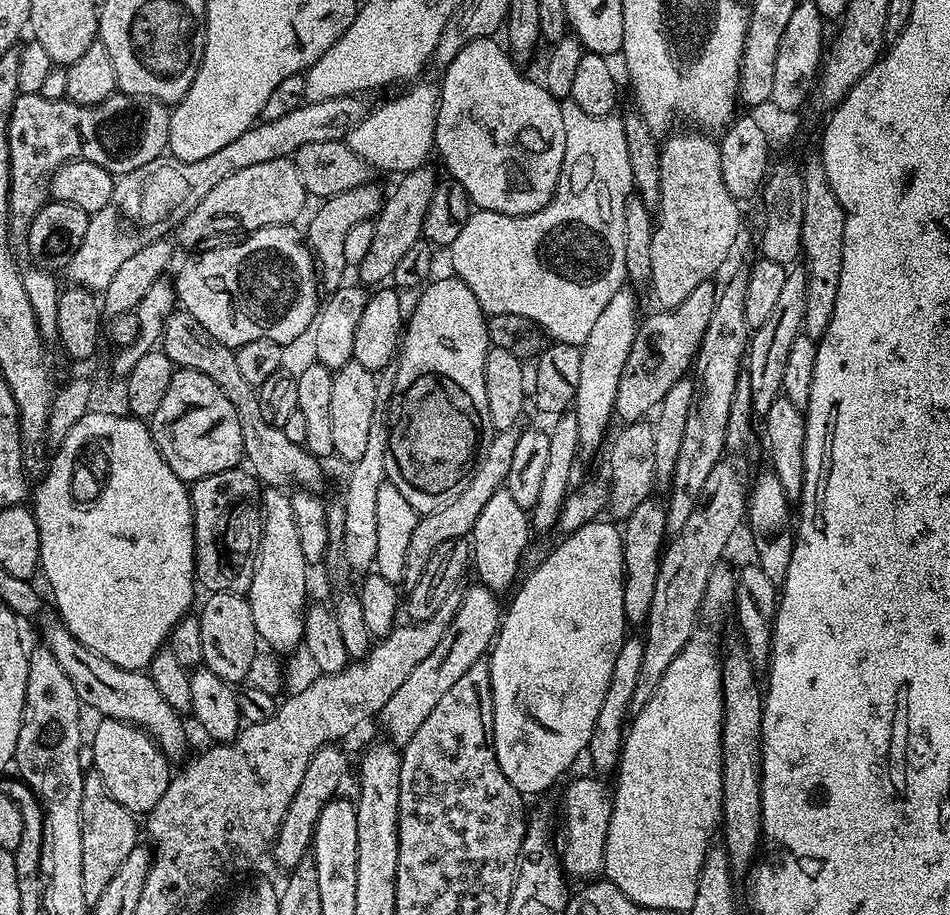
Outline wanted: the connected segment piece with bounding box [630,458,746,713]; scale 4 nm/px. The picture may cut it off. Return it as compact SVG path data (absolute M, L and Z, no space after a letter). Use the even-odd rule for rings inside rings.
M722 458L710 470L706 477L706 482L702 485L702 494L698 494L698 503L694 506L694 511L690 513L690 518L686 521L686 526L678 530L667 541L666 547L660 558L658 566L658 582L654 586L654 599L650 601L650 614L642 628L644 641L644 654L642 656L642 666L638 670L638 686L634 686L634 698L630 708L633 713L642 710L646 702L658 690L658 682L662 682L662 674L666 674L666 669L678 654L697 635L696 619L704 608L704 596L708 592L710 574L721 563L720 555L728 548L728 543L732 540L732 535L736 532L736 527L743 525L746 520L746 480L740 473L740 468L736 464L731 464L728 458Z

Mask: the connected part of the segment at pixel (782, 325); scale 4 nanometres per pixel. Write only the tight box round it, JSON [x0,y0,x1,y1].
[746,266,807,418]

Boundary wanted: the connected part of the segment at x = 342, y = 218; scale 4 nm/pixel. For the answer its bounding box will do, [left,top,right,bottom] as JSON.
[306,182,385,289]

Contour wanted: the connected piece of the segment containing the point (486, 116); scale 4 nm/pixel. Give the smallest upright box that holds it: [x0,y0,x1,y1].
[433,38,566,216]

